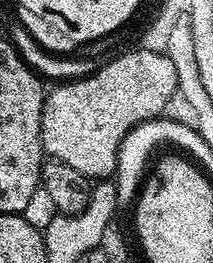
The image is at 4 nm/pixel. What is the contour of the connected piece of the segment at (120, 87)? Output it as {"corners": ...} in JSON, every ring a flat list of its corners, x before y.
{"corners":[[154,51,127,52,108,64,100,63,90,76,56,83,56,88,52,92,50,89,43,101,41,138,44,153,50,159,65,162,65,166,73,166,73,170,81,170,81,174,88,178,114,177,117,154,125,134,141,122,162,117,172,103,171,95,175,96,179,87,180,77,169,56,162,51]]}

